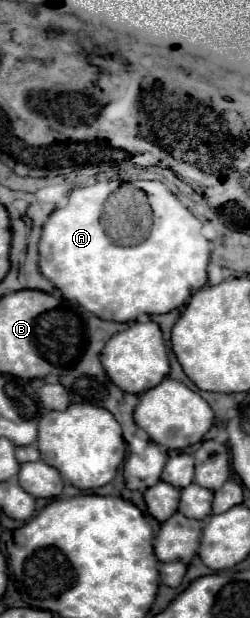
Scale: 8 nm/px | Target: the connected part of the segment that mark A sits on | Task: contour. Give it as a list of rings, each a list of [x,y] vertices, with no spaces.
[[[119,181],[95,183],[89,187],[79,187],[69,193],[65,207],[55,209],[47,223],[43,225],[43,235],[39,241],[39,271],[61,291],[65,299],[79,305],[85,311],[97,315],[105,321],[127,323],[135,321],[141,313],[157,315],[169,313],[181,307],[193,291],[201,289],[207,283],[207,266],[209,265],[209,241],[201,233],[201,221],[179,203],[179,199],[161,183],[161,181],[137,181],[137,187],[143,189],[149,197],[153,209],[153,227],[149,237],[135,247],[115,245],[103,231],[101,211],[109,193]]]

